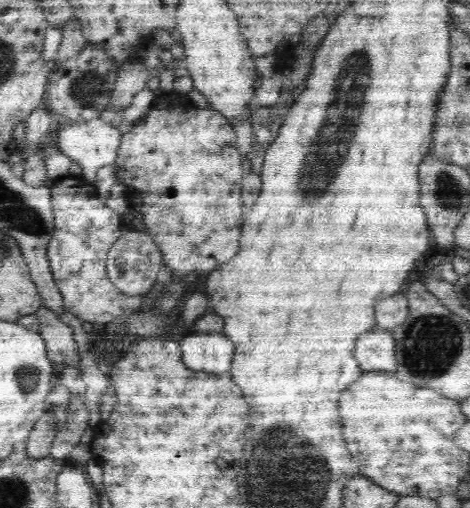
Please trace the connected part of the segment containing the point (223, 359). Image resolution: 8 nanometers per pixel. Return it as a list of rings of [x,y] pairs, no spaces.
[[[183,332],[183,339],[179,340],[181,349],[181,359],[187,368],[199,370],[206,373],[223,374],[230,370],[233,356],[235,356],[235,343],[229,340],[229,337],[223,332],[199,333]]]

